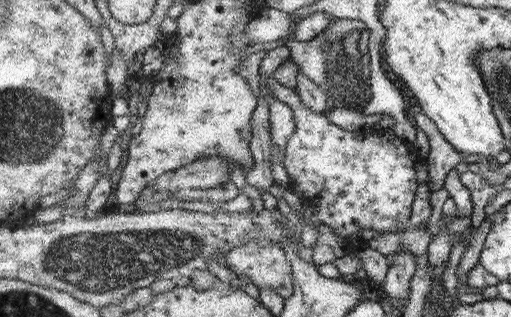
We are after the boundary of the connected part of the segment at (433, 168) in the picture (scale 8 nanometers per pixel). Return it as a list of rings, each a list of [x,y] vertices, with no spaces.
[[[423,112],[415,115],[415,121],[417,121],[417,130],[425,132],[430,144],[430,153],[425,161],[428,163],[428,178],[432,182],[429,185],[431,194],[434,190],[443,188],[447,173],[455,169],[462,160],[465,162],[467,158],[463,158],[459,151],[445,140],[440,128],[433,124]]]

